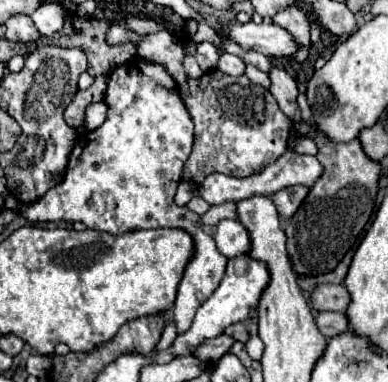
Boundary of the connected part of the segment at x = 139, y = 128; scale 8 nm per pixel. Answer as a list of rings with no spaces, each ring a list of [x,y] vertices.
[[[139,57],[111,71],[105,91],[105,103],[109,107],[107,121],[99,129],[81,135],[81,139],[71,151],[63,181],[53,189],[49,189],[39,201],[27,205],[23,209],[23,215],[31,223],[81,221],[89,229],[99,229],[113,235],[121,235],[133,229],[155,229],[155,227],[179,227],[189,231],[195,239],[195,255],[189,261],[185,275],[179,283],[177,301],[173,309],[173,321],[177,325],[177,333],[185,333],[185,329],[189,329],[189,325],[193,323],[197,309],[211,297],[213,289],[217,289],[217,285],[221,283],[227,265],[227,259],[217,251],[213,237],[199,231],[199,215],[189,211],[187,207],[177,207],[173,203],[185,159],[189,157],[193,145],[193,121],[179,97],[173,77],[161,65],[149,63],[145,59],[141,63]]]

